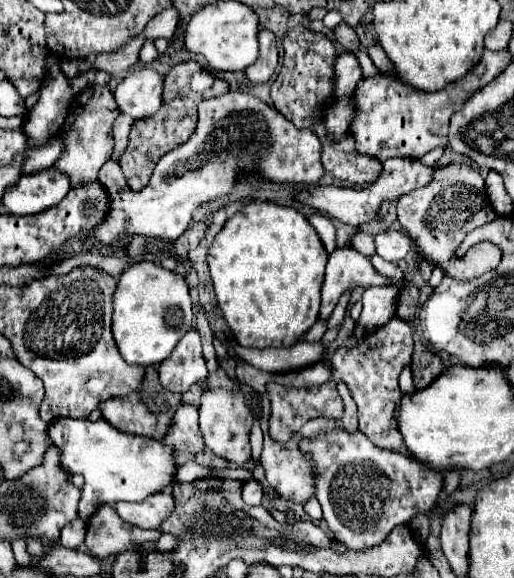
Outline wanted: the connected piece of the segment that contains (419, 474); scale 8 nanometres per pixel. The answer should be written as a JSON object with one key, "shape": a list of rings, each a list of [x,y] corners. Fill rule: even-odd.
{"shape":[[[331,431],[319,439],[301,439],[301,451],[311,455],[317,471],[317,501],[335,539],[351,551],[379,545],[395,525],[435,507],[443,491],[443,473],[431,471],[411,455],[375,447],[365,435]]]}

